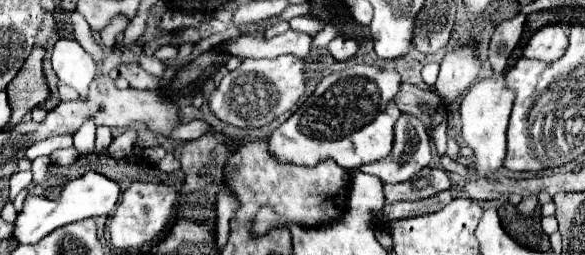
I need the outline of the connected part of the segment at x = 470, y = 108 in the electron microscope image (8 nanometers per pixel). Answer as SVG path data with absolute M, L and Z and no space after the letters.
M491 75L467 91L467 95L461 101L461 123L463 123L463 139L465 143L473 149L473 159L475 159L475 173L479 177L489 177L489 173L497 171L503 165L505 159L505 141L507 141L507 125L509 125L509 115L513 107L513 89L505 87L503 75Z

